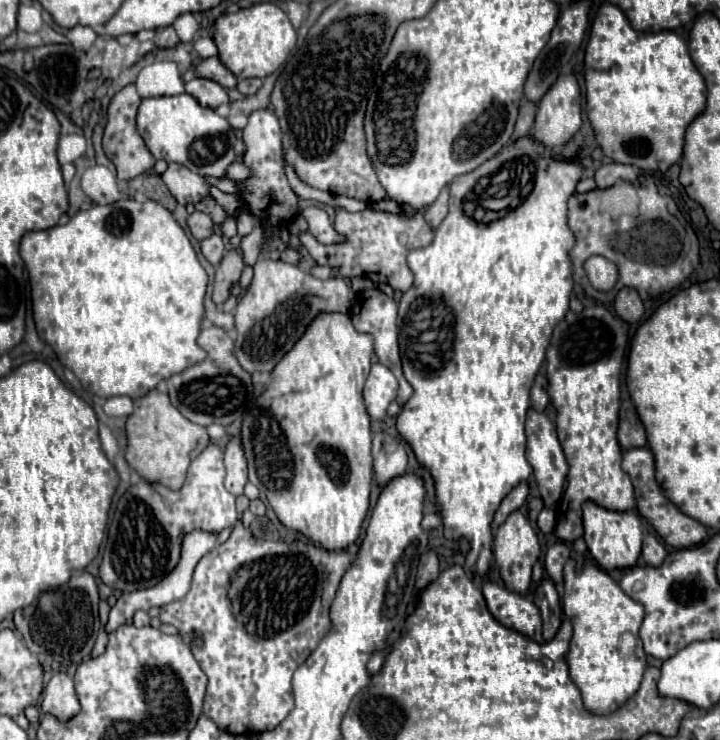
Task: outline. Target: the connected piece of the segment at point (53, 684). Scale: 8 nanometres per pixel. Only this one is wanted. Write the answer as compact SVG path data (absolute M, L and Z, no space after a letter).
M57 673L51 677L51 681L45 687L41 709L57 717L59 721L69 721L81 711L79 699L73 689L73 679L69 675Z

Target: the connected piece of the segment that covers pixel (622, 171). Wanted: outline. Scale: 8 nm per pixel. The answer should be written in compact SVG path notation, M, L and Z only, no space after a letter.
M619 163L603 165L603 167L597 169L597 173L595 173L597 187L607 189L607 187L615 185L617 179L627 179L627 173L629 173L629 167L627 167L627 165L619 165Z

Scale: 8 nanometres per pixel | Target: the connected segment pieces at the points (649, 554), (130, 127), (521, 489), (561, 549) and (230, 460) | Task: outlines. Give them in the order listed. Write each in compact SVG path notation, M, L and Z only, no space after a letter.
M647 535L645 541L643 541L643 559L645 559L645 563L647 565L661 565L665 555L667 555L665 547L653 535Z
M127 85L113 97L113 101L109 103L109 109L107 109L109 121L107 121L105 135L103 135L103 149L105 149L105 155L109 157L109 161L117 167L119 179L133 179L133 177L153 169L153 165L155 165L155 157L147 149L147 145L135 125L139 103L141 103L141 97L139 97L135 85Z
M525 483L517 485L517 487L515 487L515 489L501 501L501 505L497 507L497 511L495 511L495 515L493 515L493 521L491 521L491 527L493 527L493 529L499 527L499 525L507 519L507 515L509 515L511 511L519 509L519 507L525 503L527 493L529 493L529 489L527 489Z
M555 543L549 547L545 555L545 569L555 583L563 583L563 565L567 559L569 559L569 549L565 543Z
M239 435L231 437L225 447L225 469L227 469L225 487L229 489L229 493L235 497L243 495L243 489L249 479L247 479L247 459Z

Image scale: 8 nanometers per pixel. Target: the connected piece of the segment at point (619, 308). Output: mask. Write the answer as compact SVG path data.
M621 289L615 299L615 311L617 315L627 323L637 323L643 317L643 301L639 299L635 289Z

